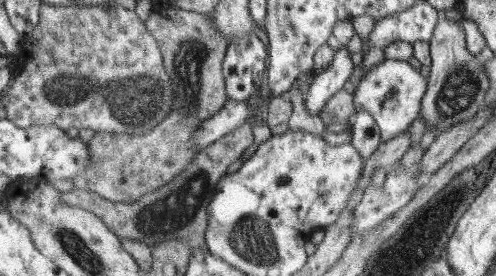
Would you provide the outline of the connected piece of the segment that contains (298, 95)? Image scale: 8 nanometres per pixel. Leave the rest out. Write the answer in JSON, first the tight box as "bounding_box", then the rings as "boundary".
{"bounding_box":[286,79,328,136],"boundary":[[[300,79],[297,80],[296,84],[286,94],[290,102],[292,102],[292,108],[294,108],[290,120],[287,122],[288,128],[291,131],[306,131],[323,136],[328,132],[326,126],[322,123],[319,116],[312,116],[307,111],[299,83]]]}

